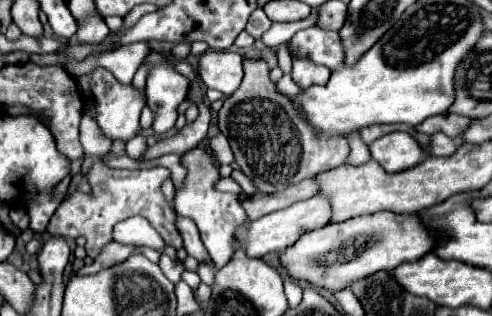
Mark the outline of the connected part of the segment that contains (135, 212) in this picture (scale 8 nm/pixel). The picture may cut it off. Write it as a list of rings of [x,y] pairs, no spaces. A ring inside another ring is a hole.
[[[95,158],[91,170],[87,172],[87,182],[91,182],[91,188],[93,188],[91,194],[73,192],[67,200],[63,200],[61,206],[57,208],[57,212],[53,214],[47,230],[55,236],[61,234],[63,238],[83,236],[87,240],[87,244],[85,244],[87,256],[95,258],[99,254],[99,250],[107,242],[111,242],[111,230],[117,222],[127,220],[131,216],[143,216],[149,220],[169,246],[181,248],[183,242],[175,228],[177,214],[161,192],[161,184],[165,178],[169,178],[167,168],[151,168],[151,170],[135,170],[135,172],[115,170],[115,168],[101,164],[101,160]]]

